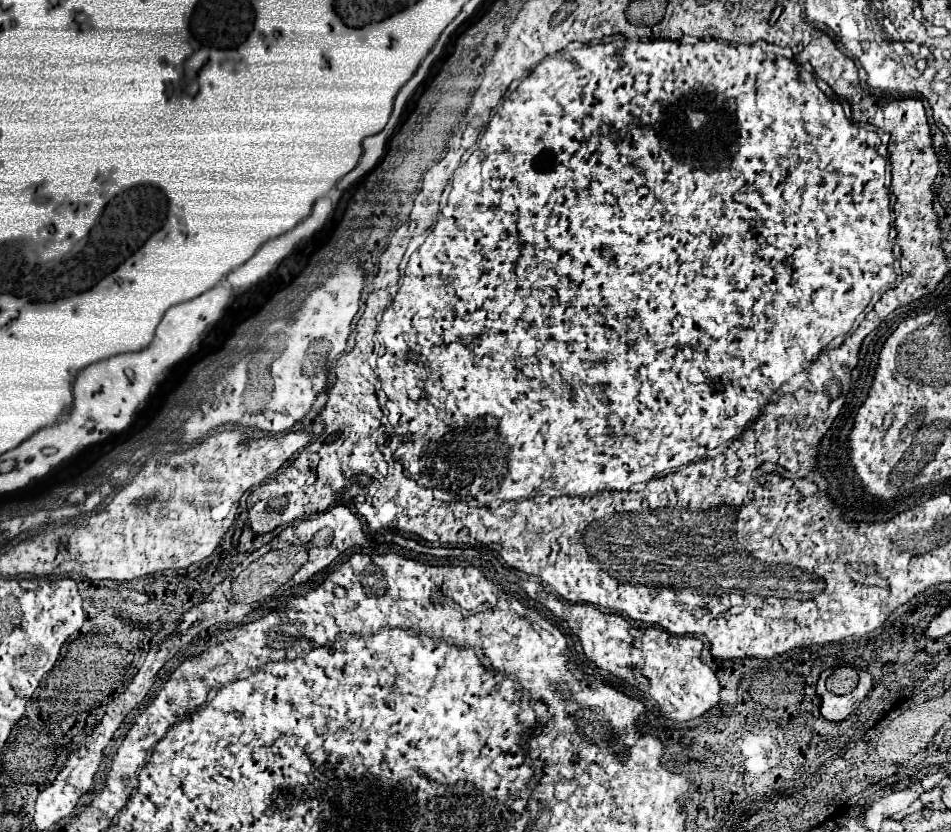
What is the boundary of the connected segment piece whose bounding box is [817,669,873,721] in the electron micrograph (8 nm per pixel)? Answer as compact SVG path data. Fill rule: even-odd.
M829 669L821 673L821 677L817 681L817 695L823 699L823 703L821 703L821 715L825 719L829 719L829 721L843 721L869 695L869 691L873 689L873 677L871 677L871 673L865 671L865 669L857 669L857 673L859 673L859 685L857 685L855 691L851 691L847 695L829 693L827 687L825 687L825 679L829 677Z

